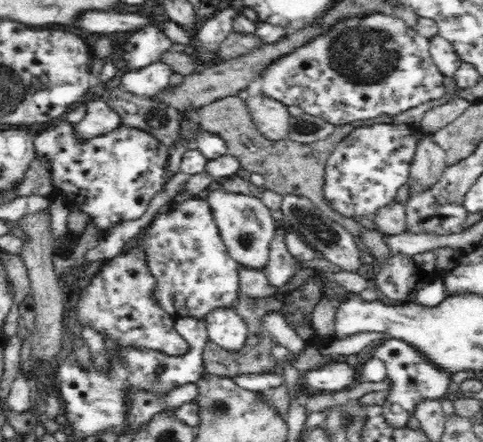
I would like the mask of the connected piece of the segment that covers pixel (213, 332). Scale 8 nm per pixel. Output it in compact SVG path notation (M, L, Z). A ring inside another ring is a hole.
M218 308L212 310L205 317L207 334L215 345L225 351L242 351L249 336L246 323L242 316L236 314L232 308Z

